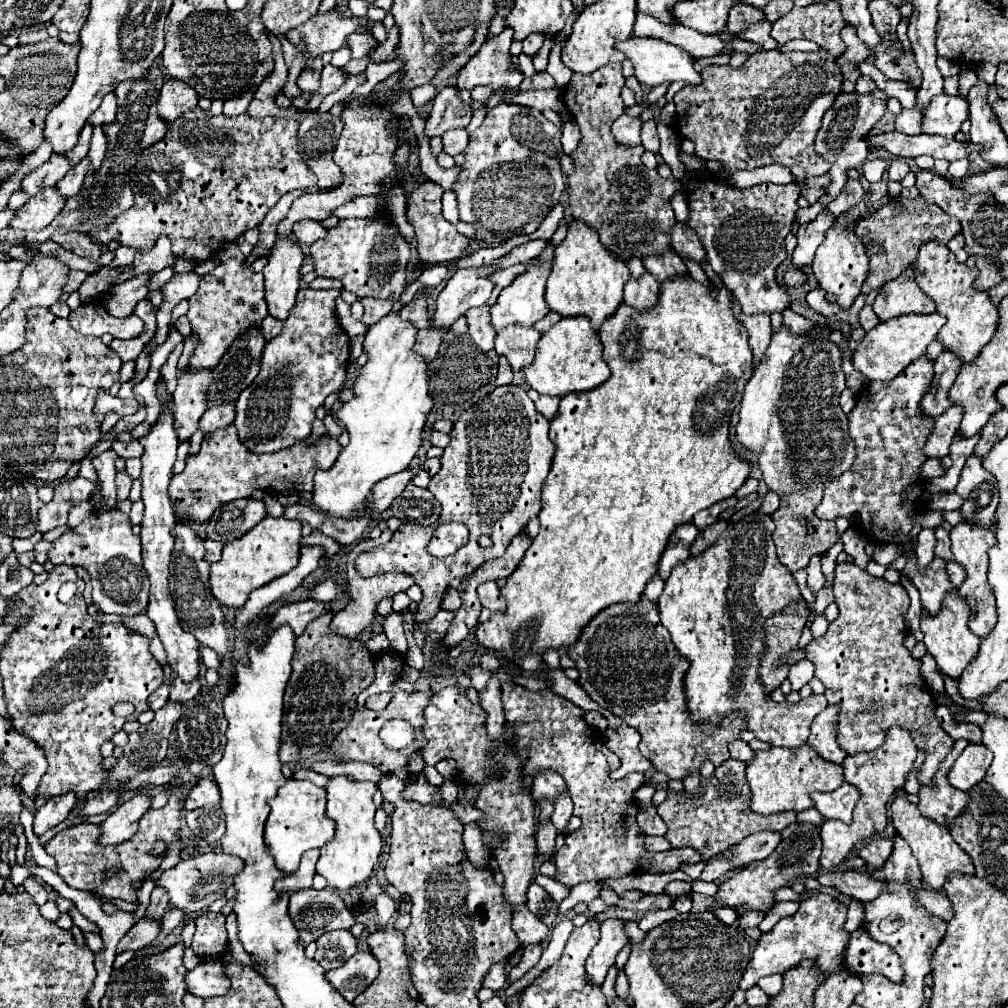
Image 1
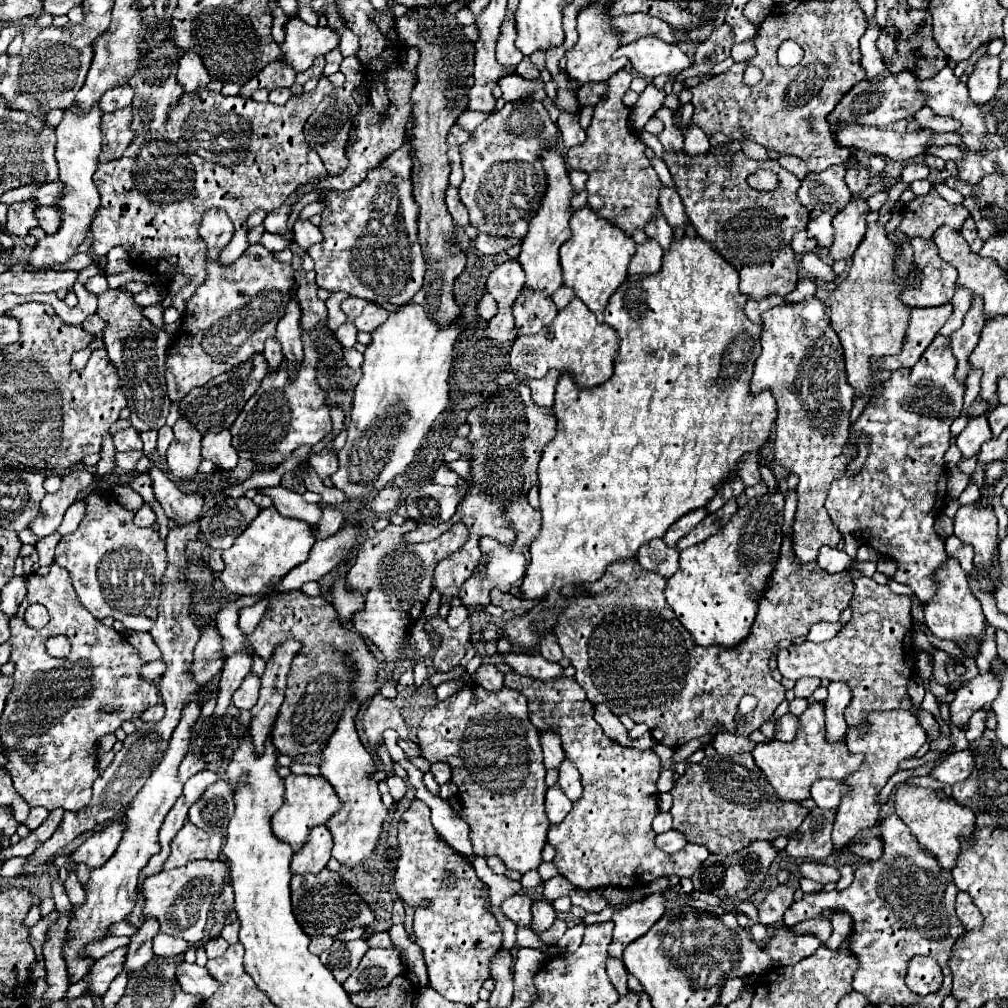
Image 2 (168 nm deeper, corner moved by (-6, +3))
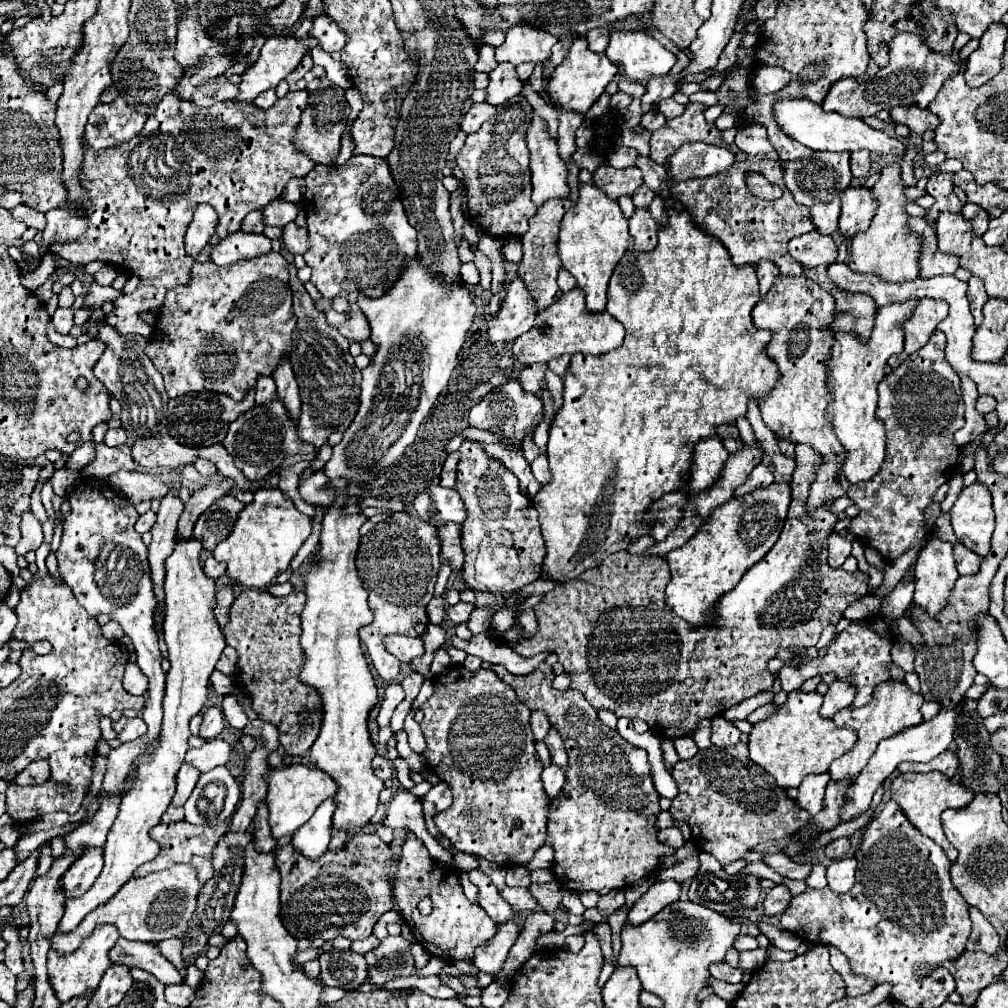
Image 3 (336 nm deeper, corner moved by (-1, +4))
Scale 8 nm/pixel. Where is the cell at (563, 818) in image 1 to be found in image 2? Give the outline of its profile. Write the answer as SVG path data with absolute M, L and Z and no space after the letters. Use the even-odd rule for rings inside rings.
M564 760L564 764L560 766L560 780L558 780L562 792L576 802L582 796L582 782L580 782L580 774L578 770L570 764L570 760Z

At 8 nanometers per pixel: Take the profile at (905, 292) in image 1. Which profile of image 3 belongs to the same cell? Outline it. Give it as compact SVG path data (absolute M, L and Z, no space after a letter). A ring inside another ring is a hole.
M911 217L911 229L923 235L923 251L919 257L919 275L925 279L935 275L953 275L959 269L959 257L953 253L941 253L937 249L937 233L921 217Z

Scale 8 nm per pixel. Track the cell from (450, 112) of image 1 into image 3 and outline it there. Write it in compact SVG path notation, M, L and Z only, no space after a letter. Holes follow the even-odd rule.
M353 155L345 165L315 165L305 177L301 205L309 229L309 249L303 257L313 271L311 281L323 297L333 299L343 291L359 291L367 297L379 297L399 277L405 257L417 255L417 231L409 225L403 205L399 203L399 189L391 179L385 159Z

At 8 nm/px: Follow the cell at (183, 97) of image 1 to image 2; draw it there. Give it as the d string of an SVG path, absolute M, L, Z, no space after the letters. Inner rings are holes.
M186 52L182 56L176 78L178 78L178 84L182 86L184 92L202 90L210 82L208 70L204 68L204 64L200 64L200 58L194 52Z

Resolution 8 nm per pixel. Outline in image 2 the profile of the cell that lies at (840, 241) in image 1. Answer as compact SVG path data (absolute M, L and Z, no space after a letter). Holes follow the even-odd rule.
M852 198L848 206L838 212L832 220L834 226L834 242L830 246L830 260L850 260L854 250L866 232L866 214L868 204L860 198Z

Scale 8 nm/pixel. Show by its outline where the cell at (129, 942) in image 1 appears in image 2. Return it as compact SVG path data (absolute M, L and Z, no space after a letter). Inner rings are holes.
M128 946L112 950L108 956L100 958L92 966L92 976L90 976L90 986L88 990L94 990L96 994L104 994L110 986L110 982L122 972L124 960L126 960Z

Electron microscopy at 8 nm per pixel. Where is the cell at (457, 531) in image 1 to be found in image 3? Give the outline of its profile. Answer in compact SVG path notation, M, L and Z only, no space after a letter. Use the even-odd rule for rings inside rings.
M395 513L391 521L377 523L371 533L361 537L357 569L359 577L365 583L365 589L369 591L369 607L375 619L371 625L359 631L359 637L371 657L377 675L383 681L395 681L401 671L401 663L383 647L383 637L393 633L419 637L429 625L425 607L433 597L437 573L441 567L439 551L441 541L437 529L409 513Z

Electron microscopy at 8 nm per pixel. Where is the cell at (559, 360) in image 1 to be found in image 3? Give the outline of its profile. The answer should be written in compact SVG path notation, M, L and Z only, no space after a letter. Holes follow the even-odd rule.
M575 287L573 291L561 293L561 297L547 307L545 311L539 311L535 317L535 325L531 331L523 333L515 345L513 345L513 355L523 363L547 363L553 357L559 355L573 355L573 353L591 353L591 355L599 355L599 353L609 353L617 347L623 345L625 339L625 329L623 325L611 317L607 311L603 313L591 313L585 307L585 293Z

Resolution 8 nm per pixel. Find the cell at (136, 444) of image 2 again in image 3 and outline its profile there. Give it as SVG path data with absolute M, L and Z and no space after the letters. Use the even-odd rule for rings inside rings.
M119 427L119 429L109 429L109 431L105 433L105 439L103 439L103 443L105 443L107 447L117 447L117 445L123 445L123 443L127 443L125 429L123 429L123 427Z

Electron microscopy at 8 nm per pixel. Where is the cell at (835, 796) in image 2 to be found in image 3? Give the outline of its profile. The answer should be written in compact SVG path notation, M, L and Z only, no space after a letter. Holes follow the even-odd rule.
M829 773L821 775L807 775L799 785L797 795L797 807L805 809L809 815L817 815L823 809L823 797L825 797L825 785L829 781Z

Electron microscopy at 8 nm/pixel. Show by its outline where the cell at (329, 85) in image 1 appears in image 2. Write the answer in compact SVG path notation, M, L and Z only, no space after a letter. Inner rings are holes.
M322 76L312 92L306 92L298 98L292 96L284 106L272 102L258 104L254 100L240 100L238 96L224 98L222 94L210 92L206 88L204 92L182 94L180 104L172 108L172 120L168 120L168 128L160 128L158 132L140 138L140 142L138 138L134 138L122 158L98 166L94 174L94 184L98 186L102 208L92 222L94 254L106 256L112 246L122 246L136 268L156 274L162 274L168 264L178 264L180 272L192 278L192 282L172 298L172 306L182 314L188 298L206 278L207 249L198 235L198 228L208 210L224 210L234 224L234 236L220 252L220 262L228 264L234 262L248 248L246 220L252 212L272 212L280 208L300 184L308 182L310 178L328 176L320 156L312 152L308 144L304 144L302 128L314 108L326 96L330 96L332 90L334 86L328 76Z

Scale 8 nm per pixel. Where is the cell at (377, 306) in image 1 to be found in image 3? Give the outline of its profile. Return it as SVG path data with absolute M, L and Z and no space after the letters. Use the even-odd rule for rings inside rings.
M351 303L345 315L347 315L347 323L343 323L343 325L337 327L339 333L341 333L345 339L355 341L355 343L361 343L361 341L369 339L369 335L371 335L369 323L367 323L363 311L359 309L359 305L357 305L357 303Z

